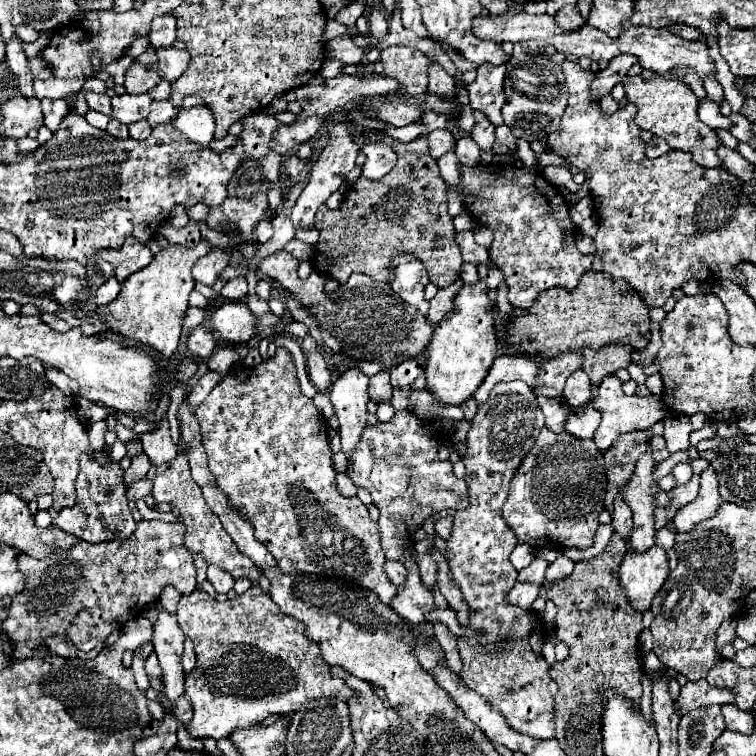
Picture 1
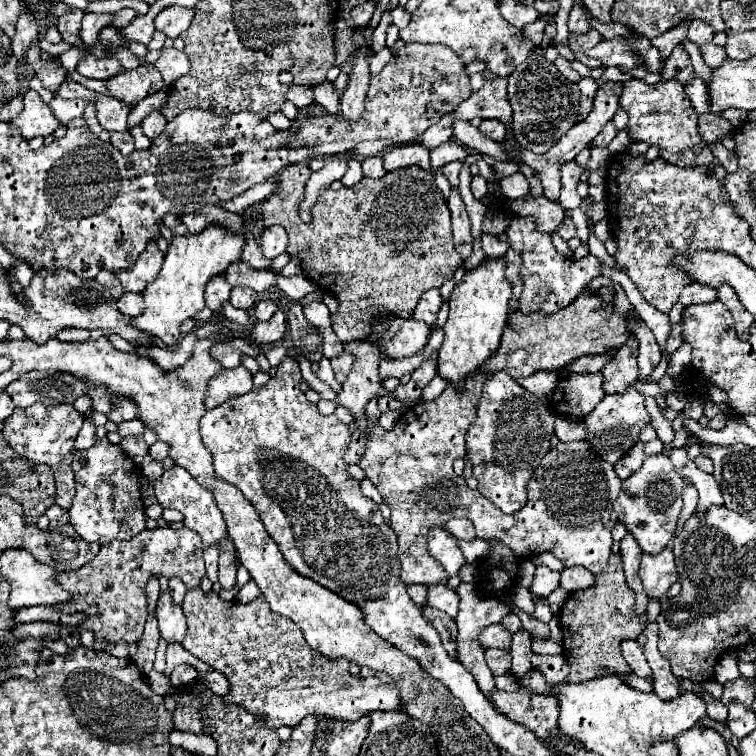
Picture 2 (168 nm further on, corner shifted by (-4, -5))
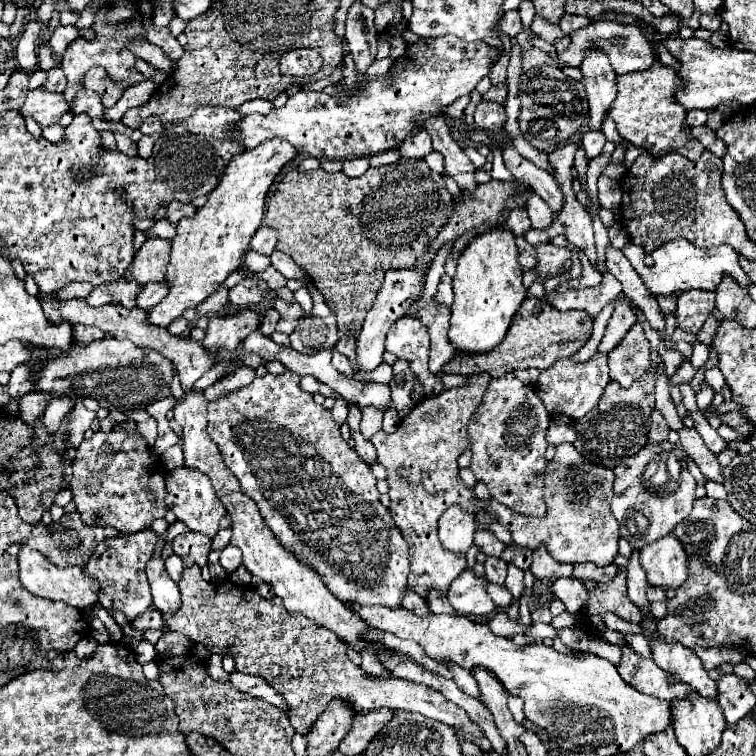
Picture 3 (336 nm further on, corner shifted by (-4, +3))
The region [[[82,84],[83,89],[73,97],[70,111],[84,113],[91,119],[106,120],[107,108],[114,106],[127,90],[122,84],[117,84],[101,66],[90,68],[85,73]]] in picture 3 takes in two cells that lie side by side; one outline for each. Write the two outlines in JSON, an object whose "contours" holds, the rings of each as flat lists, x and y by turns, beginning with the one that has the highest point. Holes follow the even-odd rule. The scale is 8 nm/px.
{"contours":[[[101,66,90,68,90,70,85,73,82,84,83,88,93,90,97,95,100,95,101,104,103,104,106,109,114,106,127,90,122,84,117,84,115,80,108,75,105,68,101,68]],[[86,88,80,89,76,96,73,97,73,105,70,108,73,113,84,113,90,118,105,119,105,111,107,109,101,104,101,97,93,90]]]}

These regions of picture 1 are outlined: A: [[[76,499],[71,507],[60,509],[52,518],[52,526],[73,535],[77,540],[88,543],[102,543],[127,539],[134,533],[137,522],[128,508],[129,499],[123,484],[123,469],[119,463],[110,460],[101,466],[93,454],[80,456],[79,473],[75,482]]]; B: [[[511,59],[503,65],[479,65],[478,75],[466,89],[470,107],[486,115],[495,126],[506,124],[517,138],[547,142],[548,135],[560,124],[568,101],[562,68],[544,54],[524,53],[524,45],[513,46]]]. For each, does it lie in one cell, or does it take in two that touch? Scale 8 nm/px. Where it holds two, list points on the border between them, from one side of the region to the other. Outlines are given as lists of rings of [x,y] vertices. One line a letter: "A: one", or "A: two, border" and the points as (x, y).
A: one
B: two, border (506, 64), (505, 77), (503, 79), (505, 99), (500, 108), (504, 123)

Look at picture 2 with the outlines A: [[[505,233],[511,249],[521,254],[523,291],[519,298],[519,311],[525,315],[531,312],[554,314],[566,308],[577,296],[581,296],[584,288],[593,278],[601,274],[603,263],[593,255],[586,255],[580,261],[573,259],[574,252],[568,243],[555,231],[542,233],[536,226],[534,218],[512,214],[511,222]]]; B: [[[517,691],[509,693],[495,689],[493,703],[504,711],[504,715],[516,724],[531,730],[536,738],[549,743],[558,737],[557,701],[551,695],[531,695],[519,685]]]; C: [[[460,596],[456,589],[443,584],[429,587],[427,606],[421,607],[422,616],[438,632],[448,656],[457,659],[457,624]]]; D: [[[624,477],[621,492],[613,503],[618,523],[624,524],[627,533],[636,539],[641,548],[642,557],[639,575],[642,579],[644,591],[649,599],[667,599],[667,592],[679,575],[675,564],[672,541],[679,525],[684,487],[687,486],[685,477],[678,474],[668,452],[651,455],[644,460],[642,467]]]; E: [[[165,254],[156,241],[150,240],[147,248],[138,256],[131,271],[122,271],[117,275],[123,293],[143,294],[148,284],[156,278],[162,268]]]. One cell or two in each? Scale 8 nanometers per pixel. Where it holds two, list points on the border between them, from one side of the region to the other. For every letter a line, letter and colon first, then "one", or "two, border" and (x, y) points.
A: two, border (550, 234), (553, 247), (563, 255), (571, 258)
B: one
C: two, border (427, 606), (436, 607), (454, 619)
D: two, border (671, 544), (667, 544), (654, 554), (643, 553)
E: one

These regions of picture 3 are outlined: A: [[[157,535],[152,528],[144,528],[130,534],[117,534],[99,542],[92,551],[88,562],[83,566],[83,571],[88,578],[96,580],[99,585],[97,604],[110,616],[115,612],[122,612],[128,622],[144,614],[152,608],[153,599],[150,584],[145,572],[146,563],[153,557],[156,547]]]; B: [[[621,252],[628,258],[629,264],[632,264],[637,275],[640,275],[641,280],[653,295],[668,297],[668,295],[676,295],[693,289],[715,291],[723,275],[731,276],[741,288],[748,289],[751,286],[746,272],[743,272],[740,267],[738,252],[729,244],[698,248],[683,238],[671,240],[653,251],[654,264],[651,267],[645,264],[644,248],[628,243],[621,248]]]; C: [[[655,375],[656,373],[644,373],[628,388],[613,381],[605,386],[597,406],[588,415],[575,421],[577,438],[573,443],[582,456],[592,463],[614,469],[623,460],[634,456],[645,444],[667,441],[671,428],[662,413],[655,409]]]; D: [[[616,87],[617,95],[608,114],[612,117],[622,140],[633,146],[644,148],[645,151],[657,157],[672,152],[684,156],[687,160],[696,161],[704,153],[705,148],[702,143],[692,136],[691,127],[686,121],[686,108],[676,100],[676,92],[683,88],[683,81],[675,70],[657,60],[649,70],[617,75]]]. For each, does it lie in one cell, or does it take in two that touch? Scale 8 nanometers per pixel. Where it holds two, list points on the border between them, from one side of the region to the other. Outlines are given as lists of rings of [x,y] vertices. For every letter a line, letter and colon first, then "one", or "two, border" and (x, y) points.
A: one
B: one
C: two, border (655, 409), (650, 414), (647, 433), (648, 442)
D: one

